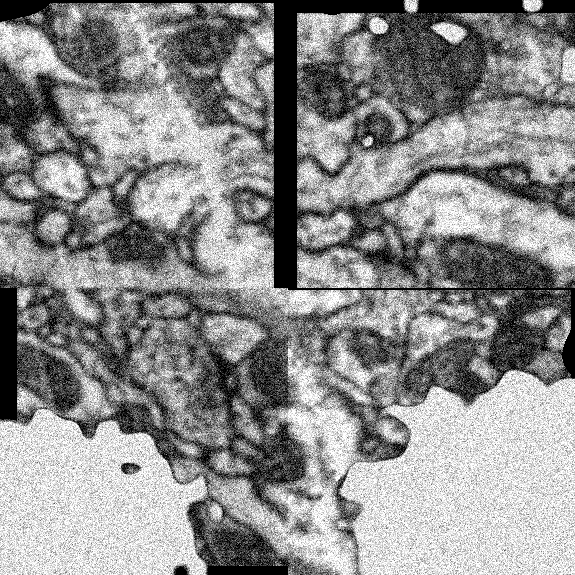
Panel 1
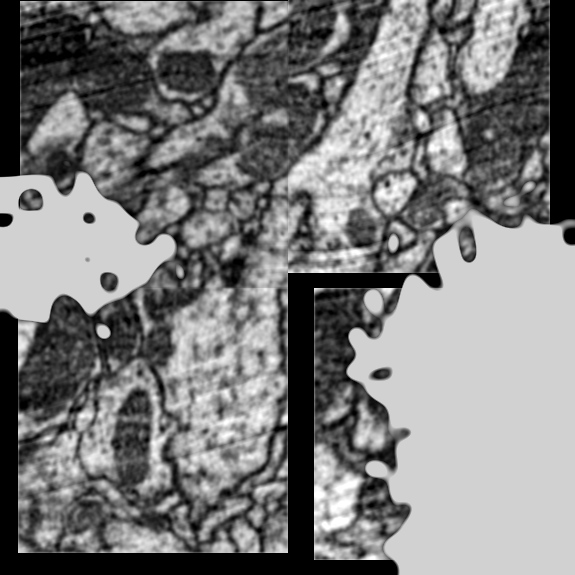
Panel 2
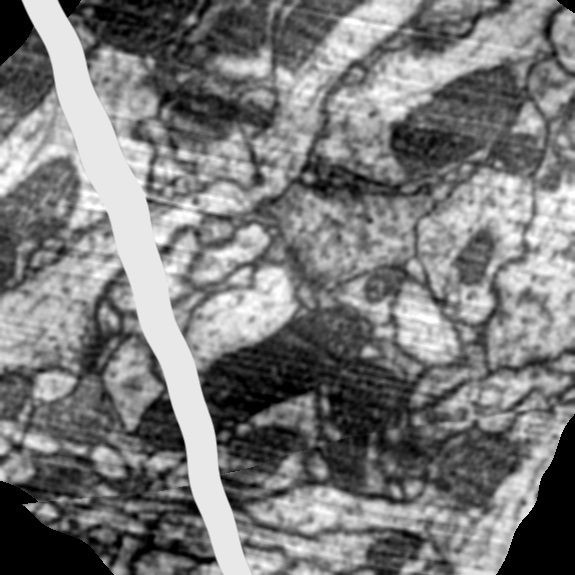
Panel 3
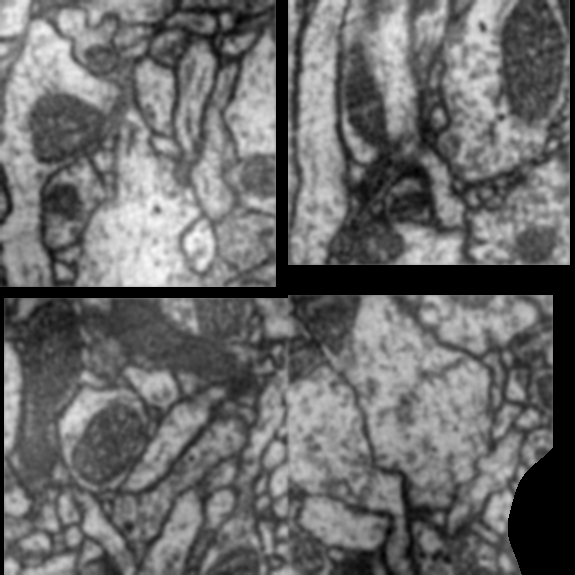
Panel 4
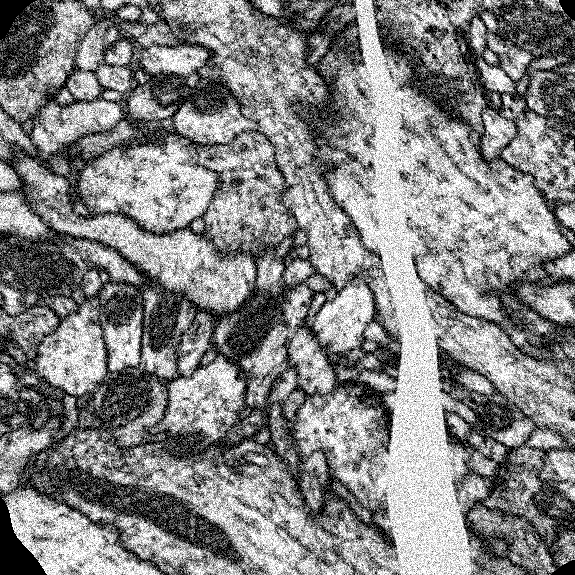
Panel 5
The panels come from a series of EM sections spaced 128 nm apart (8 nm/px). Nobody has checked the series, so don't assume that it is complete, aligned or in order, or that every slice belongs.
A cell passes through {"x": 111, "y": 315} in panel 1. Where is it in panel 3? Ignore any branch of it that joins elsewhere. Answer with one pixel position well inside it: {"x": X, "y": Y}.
{"x": 85, "y": 417}

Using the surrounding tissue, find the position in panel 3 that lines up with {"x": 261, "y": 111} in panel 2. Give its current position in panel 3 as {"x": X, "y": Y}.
{"x": 433, "y": 502}

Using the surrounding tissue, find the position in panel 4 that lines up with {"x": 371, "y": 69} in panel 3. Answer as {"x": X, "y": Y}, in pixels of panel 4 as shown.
{"x": 441, "y": 88}

